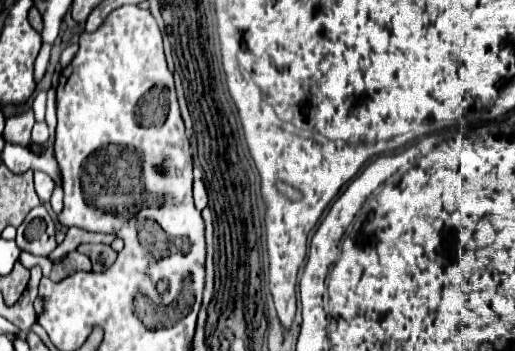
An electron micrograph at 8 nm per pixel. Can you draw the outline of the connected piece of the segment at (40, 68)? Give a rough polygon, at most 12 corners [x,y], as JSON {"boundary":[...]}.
{"boundary":[[44,43],[34,61],[34,81],[42,81],[50,59],[50,45]]}

